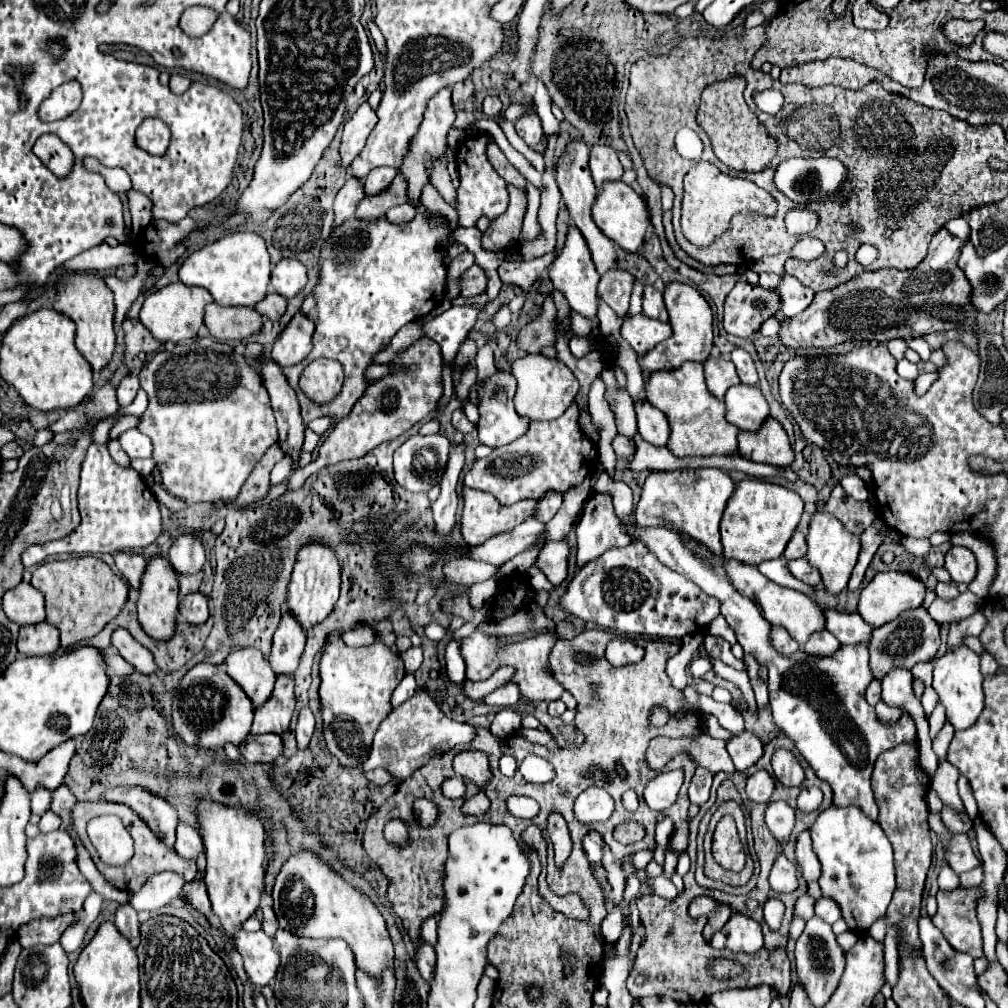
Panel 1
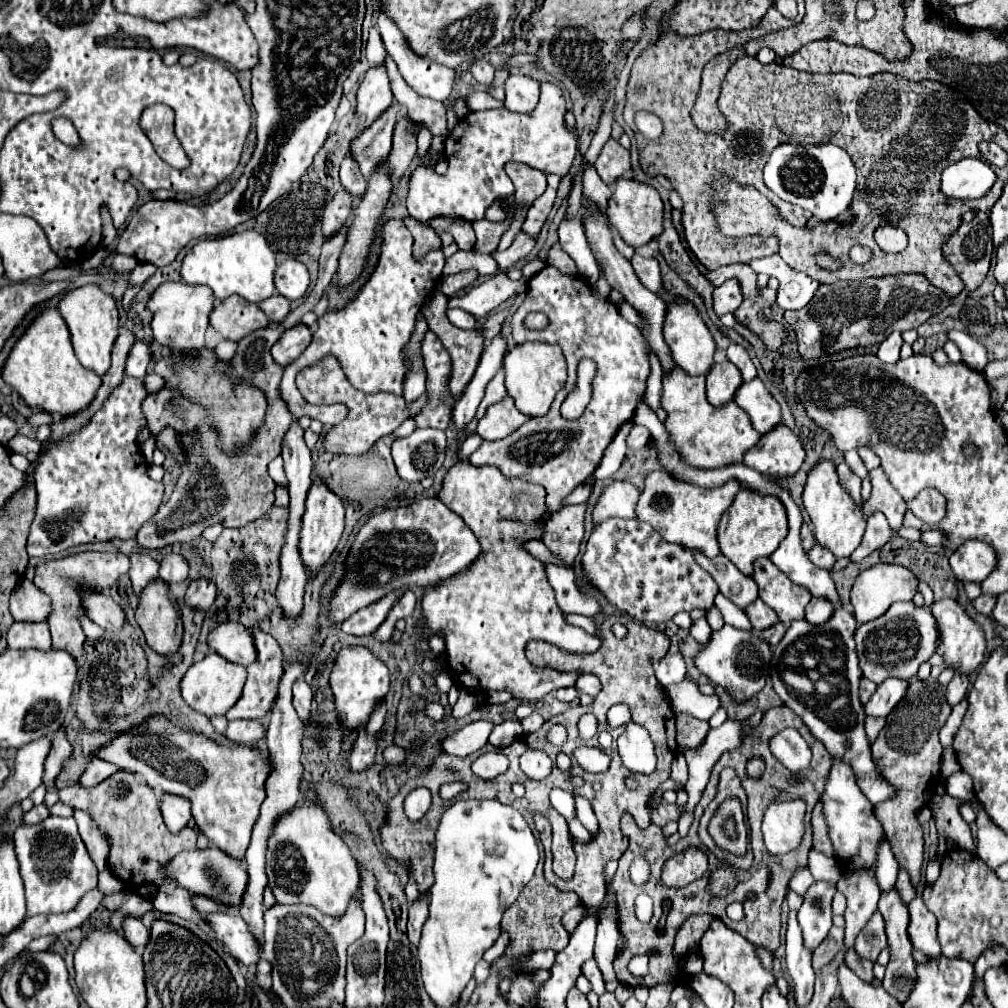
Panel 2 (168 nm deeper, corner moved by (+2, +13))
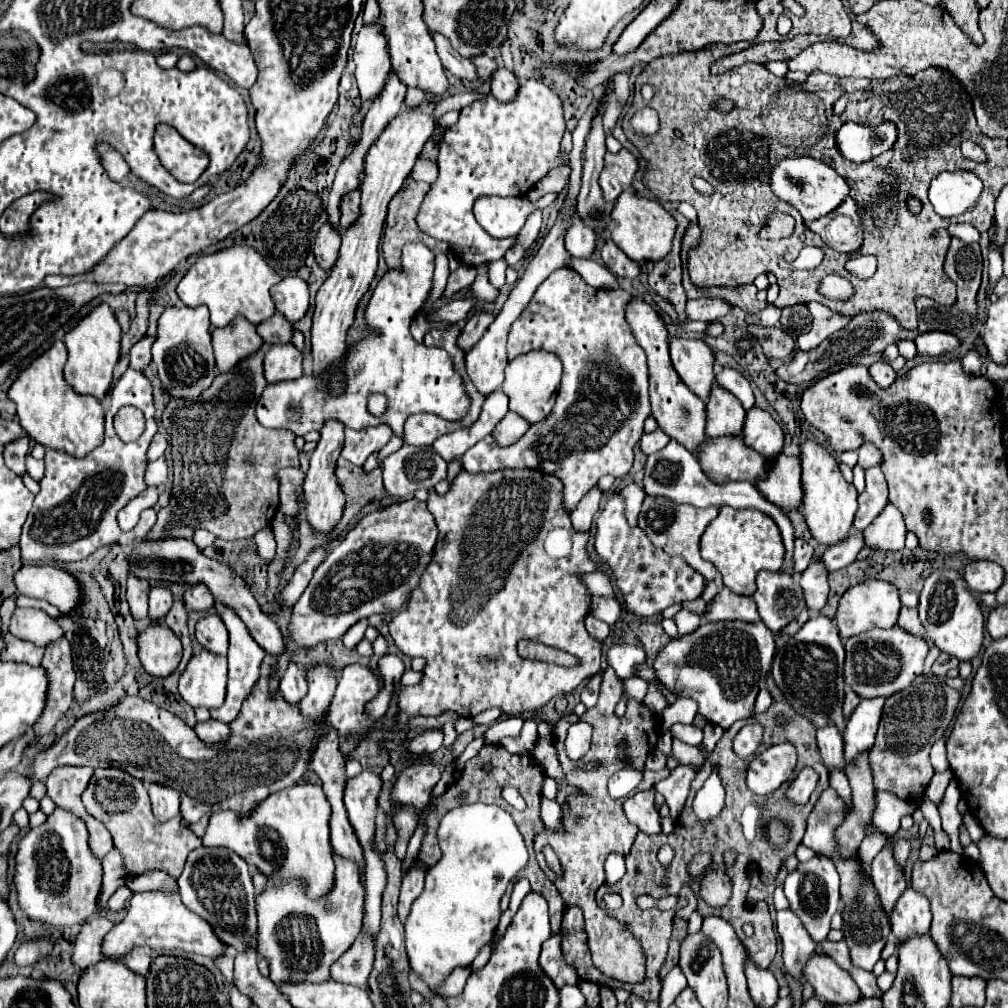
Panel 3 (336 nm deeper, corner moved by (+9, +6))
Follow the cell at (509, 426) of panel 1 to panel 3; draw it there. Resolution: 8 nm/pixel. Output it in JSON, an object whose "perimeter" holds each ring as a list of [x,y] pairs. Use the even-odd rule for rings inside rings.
{"perimeter":[[[507,412],[503,416],[503,420],[495,426],[493,438],[499,446],[509,446],[509,444],[517,442],[527,430],[529,430],[529,424],[523,418],[519,418],[519,414]]]}

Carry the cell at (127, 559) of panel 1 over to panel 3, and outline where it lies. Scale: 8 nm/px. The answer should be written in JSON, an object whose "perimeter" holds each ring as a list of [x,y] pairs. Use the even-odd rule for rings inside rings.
{"perimeter":[[[129,574],[127,578],[127,602],[131,606],[131,614],[135,620],[147,618],[147,594],[149,594],[149,582],[143,578],[137,578]]]}

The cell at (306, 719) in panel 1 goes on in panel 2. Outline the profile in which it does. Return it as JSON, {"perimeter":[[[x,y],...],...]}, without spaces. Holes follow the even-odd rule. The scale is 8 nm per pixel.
{"perimeter":[[[300,677],[300,679],[296,679],[296,681],[294,681],[292,691],[294,691],[294,709],[296,709],[298,717],[300,717],[302,721],[306,721],[306,719],[308,719],[308,715],[310,715],[312,689],[310,689],[310,685],[304,681],[304,677]]]}

